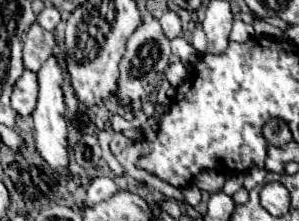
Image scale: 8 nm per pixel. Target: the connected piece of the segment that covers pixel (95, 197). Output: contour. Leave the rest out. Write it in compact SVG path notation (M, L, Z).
M99 176L91 182L91 186L87 188L87 204L95 204L95 202L103 202L109 200L115 192L117 192L117 184L113 182L113 178L109 176Z

